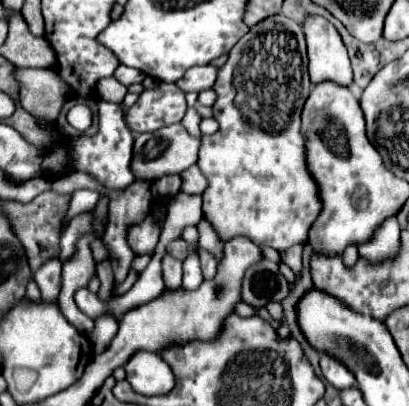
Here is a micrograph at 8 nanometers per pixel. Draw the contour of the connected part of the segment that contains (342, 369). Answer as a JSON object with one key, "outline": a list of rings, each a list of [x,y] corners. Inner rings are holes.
{"outline":[[[324,354],[322,360],[320,360],[320,368],[322,368],[322,374],[324,378],[336,386],[338,390],[344,390],[344,388],[350,388],[356,380],[354,380],[354,374],[336,358]]]}

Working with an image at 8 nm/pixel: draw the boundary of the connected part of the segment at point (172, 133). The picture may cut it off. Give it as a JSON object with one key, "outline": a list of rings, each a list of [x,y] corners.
{"outline":[[[180,122],[164,126],[162,130],[156,132],[138,134],[134,142],[132,172],[136,178],[150,178],[150,180],[158,180],[166,174],[180,174],[182,170],[198,162],[198,148],[200,148],[200,138],[190,136]]]}

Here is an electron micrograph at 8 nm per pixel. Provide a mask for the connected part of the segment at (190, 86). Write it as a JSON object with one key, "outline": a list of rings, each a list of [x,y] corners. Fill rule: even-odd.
{"outline":[[[208,64],[208,66],[194,66],[190,68],[176,84],[182,86],[184,92],[200,92],[206,88],[212,88],[218,76],[218,68]]]}

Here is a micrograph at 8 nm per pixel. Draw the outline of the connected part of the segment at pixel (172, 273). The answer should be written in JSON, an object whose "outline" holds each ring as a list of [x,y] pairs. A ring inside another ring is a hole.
{"outline":[[[166,254],[162,259],[162,270],[165,288],[178,288],[182,284],[182,262]]]}

